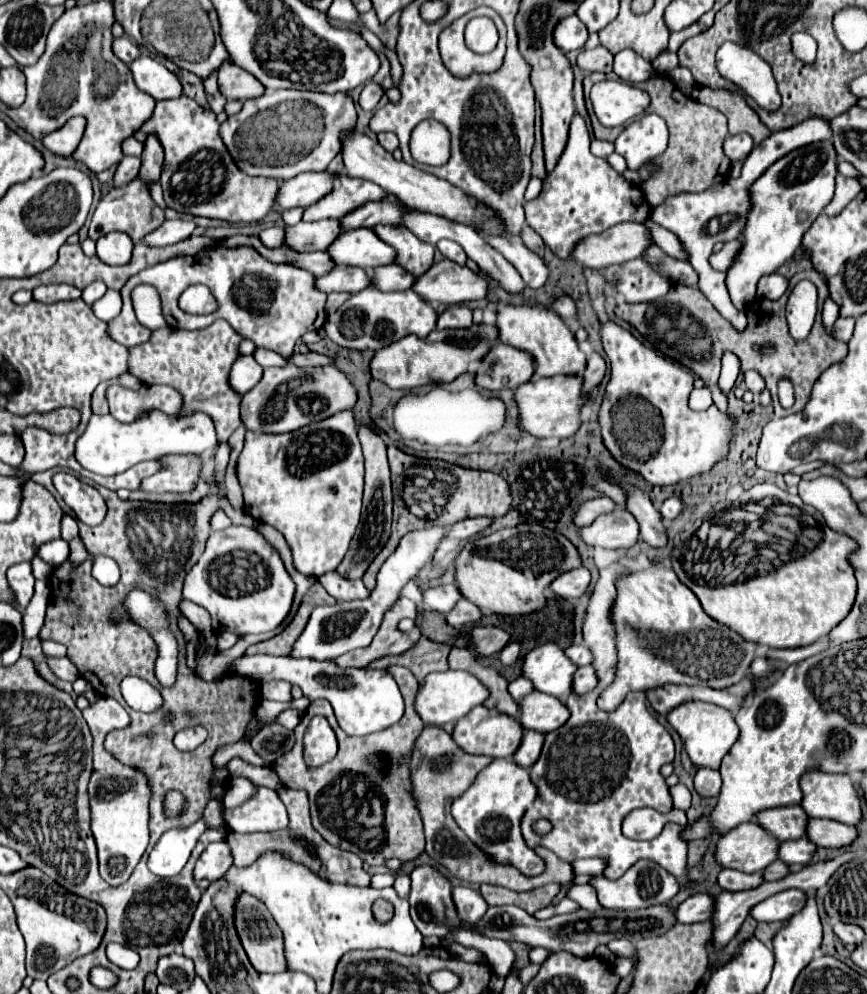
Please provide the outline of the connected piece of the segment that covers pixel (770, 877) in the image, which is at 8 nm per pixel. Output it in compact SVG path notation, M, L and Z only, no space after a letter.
M776 861L776 863L770 863L766 869L764 869L764 881L776 881L784 875L788 875L788 867L782 863L782 861Z

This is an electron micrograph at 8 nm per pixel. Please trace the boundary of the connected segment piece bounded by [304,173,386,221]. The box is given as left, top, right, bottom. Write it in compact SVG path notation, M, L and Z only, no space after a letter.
M344 173L336 175L336 183L320 203L304 209L304 221L320 221L320 219L340 219L366 201L382 201L386 191L372 181L352 179Z

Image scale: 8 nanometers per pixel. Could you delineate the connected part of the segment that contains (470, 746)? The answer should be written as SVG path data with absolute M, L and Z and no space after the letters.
M482 705L474 707L464 719L460 719L452 731L454 743L462 749L468 751L470 755L492 755L492 757L512 757L512 753L518 749L520 739L522 739L524 729L520 723L508 715L498 713L496 709L486 709Z

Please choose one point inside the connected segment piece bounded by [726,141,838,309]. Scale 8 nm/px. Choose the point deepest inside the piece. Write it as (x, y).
(785, 200)

